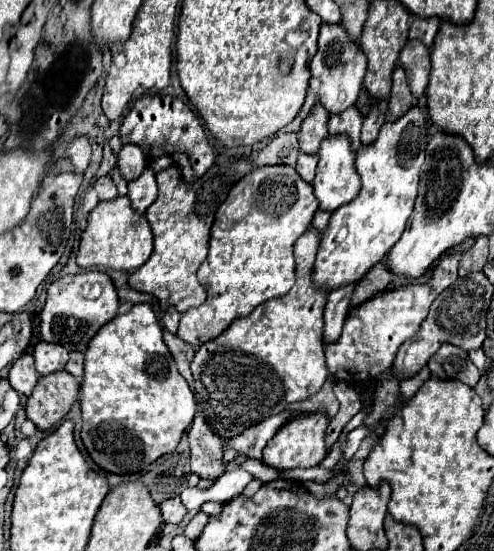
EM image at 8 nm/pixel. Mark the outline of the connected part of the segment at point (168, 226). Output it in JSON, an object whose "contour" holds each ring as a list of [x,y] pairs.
{"contour":[[[240,155],[224,165],[210,167],[200,179],[194,179],[192,183],[182,177],[178,165],[170,165],[168,169],[158,173],[158,199],[144,213],[148,223],[152,225],[154,251],[150,259],[130,275],[128,285],[136,291],[154,295],[162,307],[174,305],[178,313],[202,305],[206,301],[206,289],[202,287],[202,283],[198,283],[196,271],[208,255],[208,239],[214,215],[222,201],[228,197],[234,183],[252,173],[254,167],[254,157]]]}

